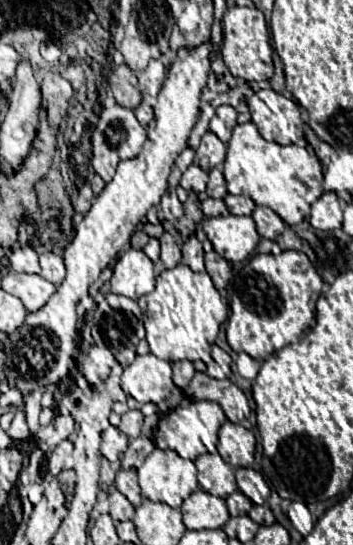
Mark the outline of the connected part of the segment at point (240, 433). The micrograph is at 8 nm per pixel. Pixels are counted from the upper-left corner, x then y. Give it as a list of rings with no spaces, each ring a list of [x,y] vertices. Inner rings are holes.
[[[226,420],[218,434],[218,452],[232,468],[248,468],[254,462],[254,434]]]

